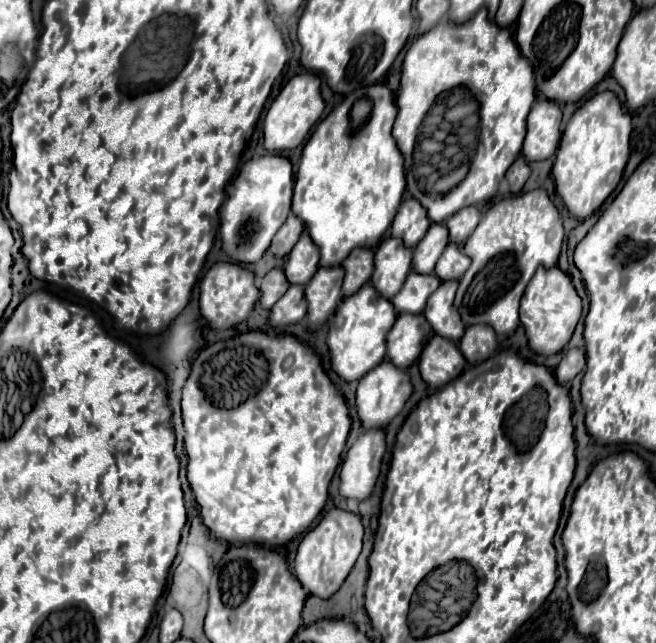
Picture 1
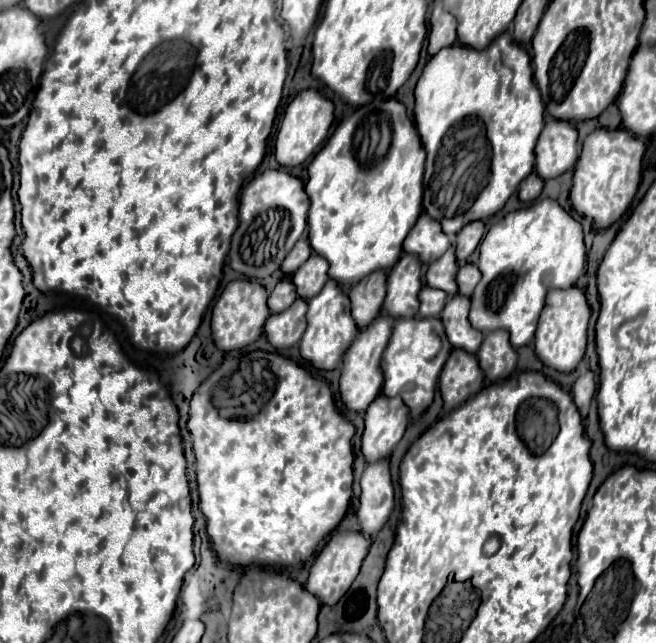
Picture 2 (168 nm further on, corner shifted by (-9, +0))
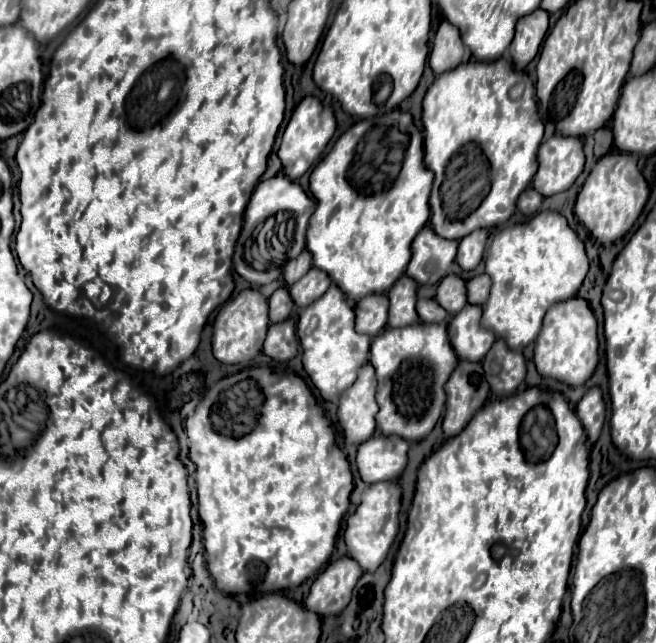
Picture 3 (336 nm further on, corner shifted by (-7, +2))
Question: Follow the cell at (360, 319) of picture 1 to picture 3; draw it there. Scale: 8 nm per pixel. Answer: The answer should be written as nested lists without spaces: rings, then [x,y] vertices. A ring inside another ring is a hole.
[[[365,364],[359,378],[339,398],[339,424],[345,432],[347,444],[363,444],[377,430],[377,402],[375,402],[375,372],[371,364]]]

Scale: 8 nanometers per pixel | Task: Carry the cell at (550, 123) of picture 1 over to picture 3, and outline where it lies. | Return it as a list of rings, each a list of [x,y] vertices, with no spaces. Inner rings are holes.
[[[555,134],[539,148],[539,168],[531,186],[543,196],[569,190],[585,168],[583,144],[579,138],[563,138]]]

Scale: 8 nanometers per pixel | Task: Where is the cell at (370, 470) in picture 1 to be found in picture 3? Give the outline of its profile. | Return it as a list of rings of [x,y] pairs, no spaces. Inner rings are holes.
[[[379,482],[369,486],[363,494],[363,502],[349,516],[345,530],[345,544],[349,548],[349,556],[359,562],[363,572],[375,572],[387,558],[389,548],[399,532],[399,510],[401,510],[401,490],[397,482]]]

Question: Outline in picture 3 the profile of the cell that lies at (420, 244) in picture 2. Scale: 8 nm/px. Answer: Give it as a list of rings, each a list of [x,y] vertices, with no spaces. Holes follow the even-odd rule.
[[[425,226],[411,246],[413,258],[407,266],[407,276],[423,286],[437,286],[447,274],[457,254],[457,240],[439,238],[429,226]]]

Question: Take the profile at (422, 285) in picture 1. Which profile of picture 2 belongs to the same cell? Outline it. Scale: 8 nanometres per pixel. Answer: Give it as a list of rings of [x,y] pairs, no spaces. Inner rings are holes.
[[[423,286],[421,292],[419,292],[419,316],[421,318],[429,318],[429,316],[439,316],[439,312],[443,310],[445,306],[445,300],[447,300],[447,294],[437,290],[437,288],[429,288],[429,286]]]

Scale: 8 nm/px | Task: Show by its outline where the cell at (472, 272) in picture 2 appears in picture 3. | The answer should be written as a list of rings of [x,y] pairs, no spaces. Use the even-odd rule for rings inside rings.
[[[487,274],[471,278],[467,282],[467,300],[469,300],[469,304],[483,306],[487,302],[489,290],[491,290],[491,278],[487,278]]]

